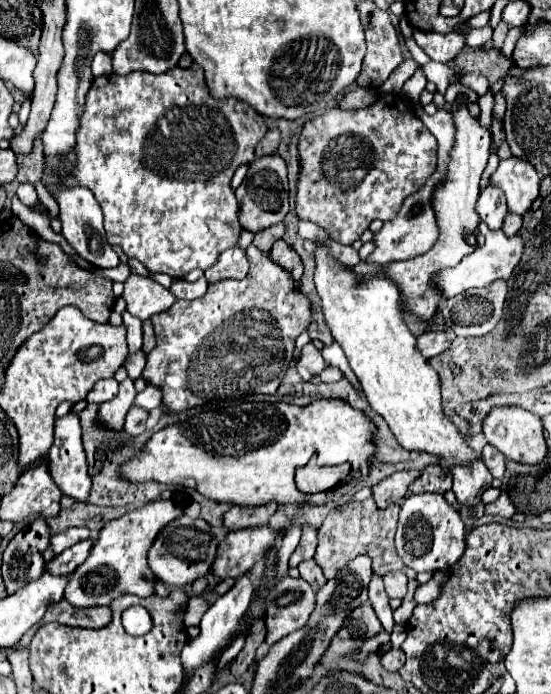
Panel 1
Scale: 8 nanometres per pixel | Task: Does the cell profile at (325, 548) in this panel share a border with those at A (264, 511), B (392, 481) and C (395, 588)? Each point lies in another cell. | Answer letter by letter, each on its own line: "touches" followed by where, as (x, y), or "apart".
A: apart
B: touches (384, 507)
C: touches (392, 571)

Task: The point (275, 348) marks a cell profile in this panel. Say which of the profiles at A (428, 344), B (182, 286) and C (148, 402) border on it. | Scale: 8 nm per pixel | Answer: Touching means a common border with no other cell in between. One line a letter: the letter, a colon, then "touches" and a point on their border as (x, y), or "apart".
A: apart
B: touches (196, 297)
C: touches (161, 390)

